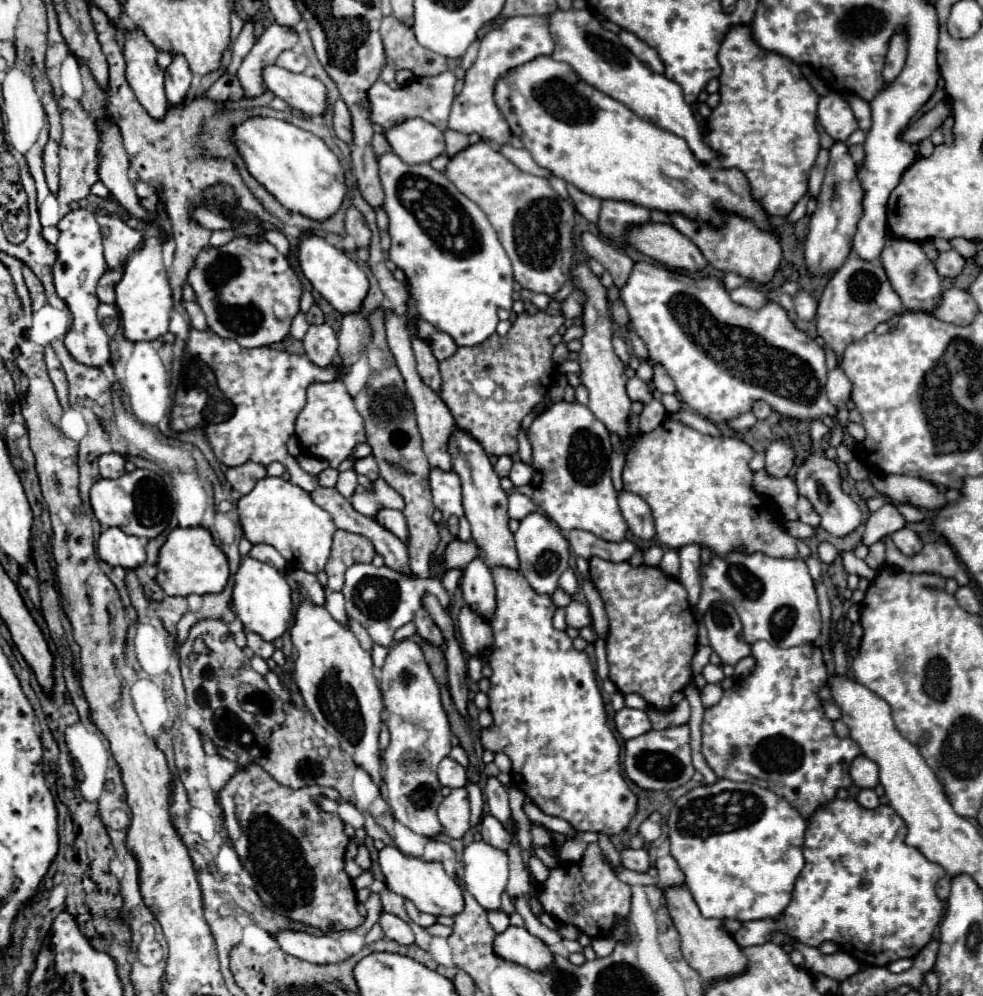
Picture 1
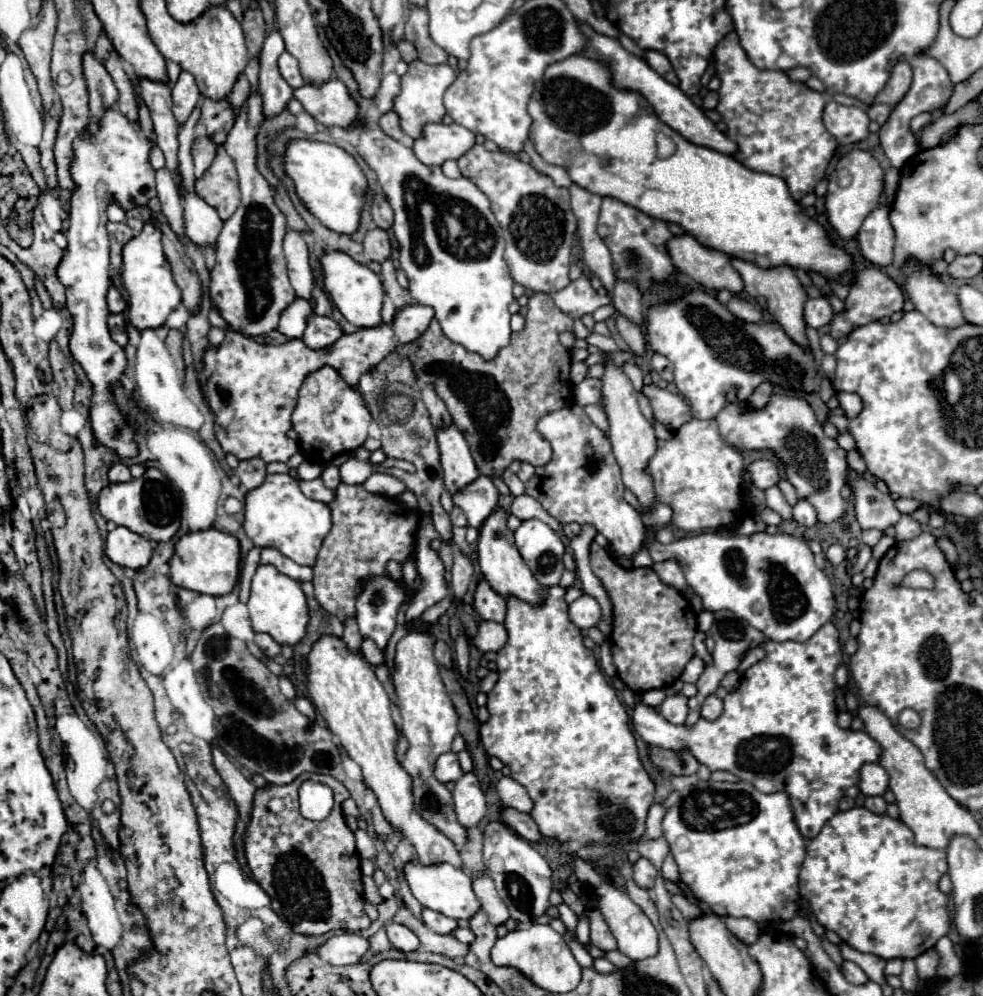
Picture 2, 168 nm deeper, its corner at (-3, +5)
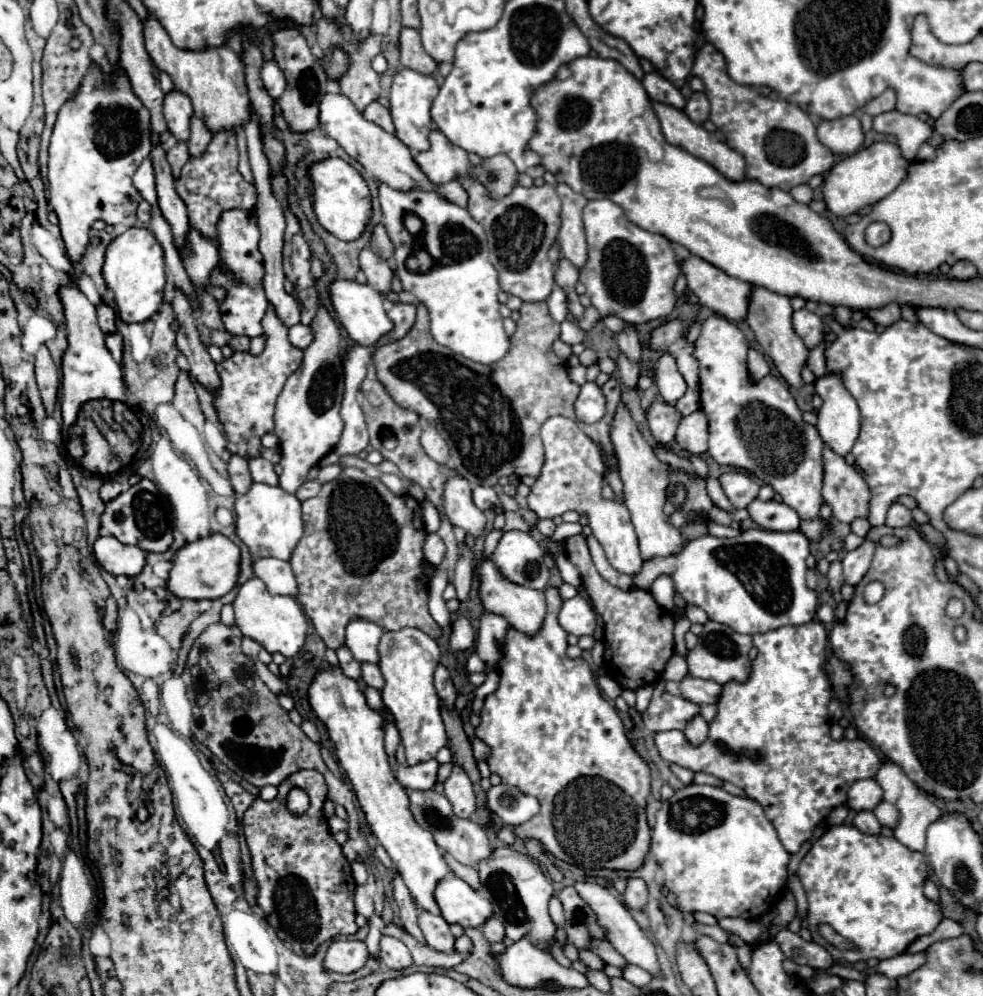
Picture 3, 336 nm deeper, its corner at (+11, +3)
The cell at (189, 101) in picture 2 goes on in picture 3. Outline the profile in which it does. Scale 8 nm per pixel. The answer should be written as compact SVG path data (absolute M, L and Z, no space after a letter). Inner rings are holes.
M171 90L169 94L165 94L163 114L167 120L167 128L175 134L175 138L187 140L189 138L189 118L193 116L189 96L179 90Z

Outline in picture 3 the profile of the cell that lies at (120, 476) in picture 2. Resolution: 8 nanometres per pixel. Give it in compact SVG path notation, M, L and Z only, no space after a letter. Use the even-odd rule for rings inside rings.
M107 480L107 482L103 482L103 486L101 486L101 498L103 498L103 502L109 502L109 500L113 500L113 496L121 494L123 490L125 490L123 484L119 484L119 482L115 482L115 480Z

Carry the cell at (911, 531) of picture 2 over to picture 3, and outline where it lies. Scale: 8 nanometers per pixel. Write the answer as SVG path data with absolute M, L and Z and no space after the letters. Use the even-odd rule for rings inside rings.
M891 504L889 512L887 512L887 522L885 526L889 528L905 528L905 526L913 526L913 518L911 518L911 510L903 504Z

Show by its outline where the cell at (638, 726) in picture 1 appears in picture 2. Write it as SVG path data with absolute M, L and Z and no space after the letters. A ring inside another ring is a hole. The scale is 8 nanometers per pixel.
M833 622L823 624L807 642L765 642L767 656L749 666L743 672L743 680L737 690L729 692L725 698L725 710L715 722L699 720L695 726L673 726L651 706L637 704L633 712L635 732L651 746L667 750L689 750L701 764L711 772L727 770L739 780L751 782L761 792L785 792L791 800L795 814L795 824L805 840L815 838L823 824L835 816L837 804L843 796L857 798L859 794L859 772L867 762L879 762L881 746L867 732L843 730L837 724L837 706L833 684L833 668L841 664L841 644L839 632Z

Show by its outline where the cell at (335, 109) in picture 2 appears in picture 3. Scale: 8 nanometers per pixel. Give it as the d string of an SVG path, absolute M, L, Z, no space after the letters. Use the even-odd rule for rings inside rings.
M325 94L321 98L321 102L319 102L319 130L325 132L327 136L331 136L333 140L337 140L339 146L343 146L351 158L355 158L367 172L371 172L375 176L375 180L385 182L391 188L437 188L437 192L441 192L441 196L449 196L449 200L453 200L455 204L467 206L465 190L461 188L461 184L457 180L451 180L443 186L431 184L427 180L427 176L417 168L417 164L413 164L411 150L405 144L401 144L401 140L397 140L397 136L387 134L377 124L365 120L363 114L355 108L355 104L347 96Z

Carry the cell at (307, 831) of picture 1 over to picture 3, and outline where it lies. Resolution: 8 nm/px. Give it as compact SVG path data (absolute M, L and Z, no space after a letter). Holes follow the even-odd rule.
M299 770L291 774L287 780L283 780L279 786L279 792L273 800L265 802L261 798L255 798L255 802L247 808L243 816L243 832L247 838L247 846L251 852L251 866L257 880L257 904L263 908L269 924L275 928L277 936L281 940L287 940L297 954L313 954L315 948L333 936L349 936L355 934L359 928L355 924L355 906L353 906L353 890L355 880L351 876L351 864L341 852L341 846L333 840L327 818L323 814L323 802L327 798L327 784L323 776L315 770ZM295 782L305 782L305 790L311 798L311 806L303 816L293 816L285 808L285 796Z

